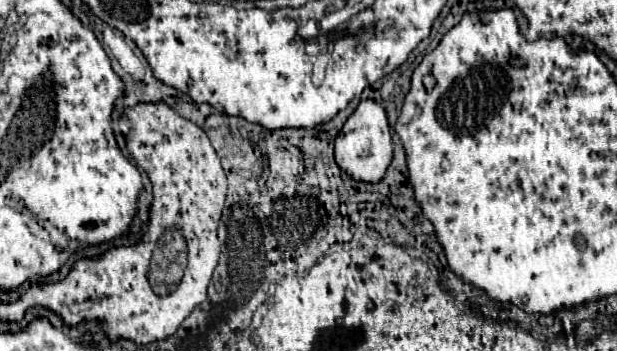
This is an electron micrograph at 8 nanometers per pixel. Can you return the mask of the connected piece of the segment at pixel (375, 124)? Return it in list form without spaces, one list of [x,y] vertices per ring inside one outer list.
[[[363,99],[353,115],[345,121],[341,135],[335,139],[335,159],[343,171],[347,171],[357,181],[377,183],[383,179],[391,159],[393,159],[393,141],[387,121],[387,111],[375,99]]]

